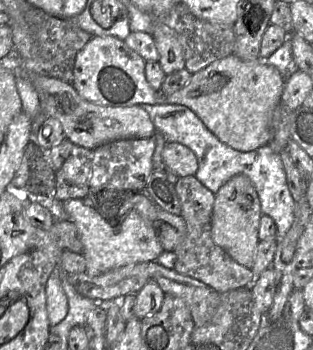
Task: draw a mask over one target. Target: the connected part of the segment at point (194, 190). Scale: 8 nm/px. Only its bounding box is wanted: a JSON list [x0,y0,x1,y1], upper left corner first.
[174,175,256,294]

